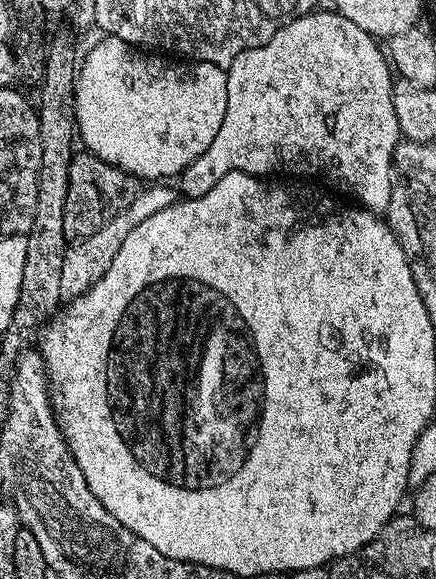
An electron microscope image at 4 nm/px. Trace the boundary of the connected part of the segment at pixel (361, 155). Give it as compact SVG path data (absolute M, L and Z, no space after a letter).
M313 10L304 16L299 16L297 20L291 20L289 24L282 26L282 30L278 30L278 34L274 34L274 38L270 38L270 42L246 50L242 54L238 54L238 58L234 58L234 62L226 70L228 74L226 78L226 118L222 118L222 126L218 129L218 135L214 137L214 142L210 142L210 146L206 146L206 151L198 154L198 158L194 158L194 162L190 162L190 166L186 166L186 170L180 173L178 192L181 197L189 200L202 198L206 194L206 190L214 190L216 183L231 172L245 172L261 178L271 177L268 176L271 172L289 172L292 176L321 176L329 184L325 184L329 189L335 190L337 193L349 192L353 196L351 199L359 207L367 208L368 211L377 214L387 213L394 183L392 159L394 150L402 139L398 114L394 114L394 98L392 97L394 72L390 67L390 60L385 49L381 45L380 48L376 45L379 44L377 37L362 30L362 26L354 26L354 22L350 22L350 18L346 18L341 12L320 11Z

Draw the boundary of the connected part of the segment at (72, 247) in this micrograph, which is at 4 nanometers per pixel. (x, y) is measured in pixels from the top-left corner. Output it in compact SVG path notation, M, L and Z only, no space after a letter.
M156 182L151 186L141 187L134 202L130 202L130 206L122 210L122 214L110 218L110 222L106 222L106 226L102 226L98 234L90 234L85 240L77 240L67 245L62 258L61 282L61 294L65 301L74 300L86 290L90 290L90 286L94 286L94 282L98 282L98 278L102 278L102 274L110 270L110 262L114 262L118 250L122 250L122 242L126 242L126 237L129 236L130 230L134 230L134 226L146 222L146 218L151 218L153 214L158 214L158 210L166 210L166 206L176 203L178 192L170 185L168 182Z

